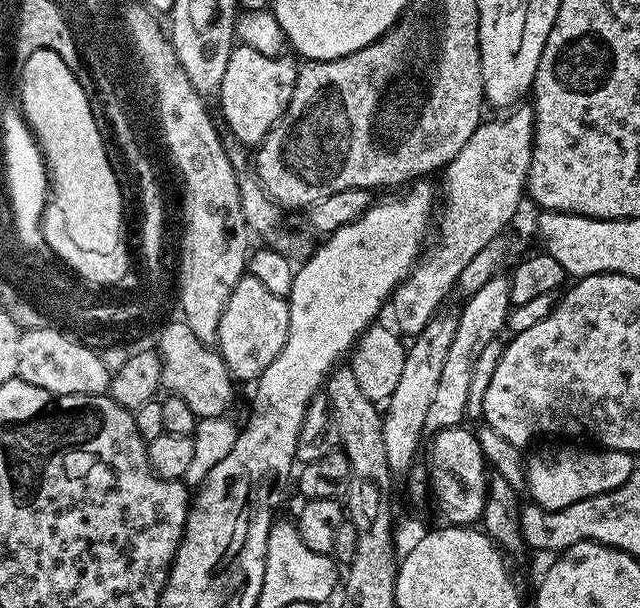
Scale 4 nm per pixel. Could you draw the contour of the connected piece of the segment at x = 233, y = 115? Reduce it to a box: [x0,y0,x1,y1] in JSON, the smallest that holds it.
[217,44,299,148]

